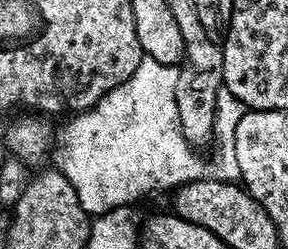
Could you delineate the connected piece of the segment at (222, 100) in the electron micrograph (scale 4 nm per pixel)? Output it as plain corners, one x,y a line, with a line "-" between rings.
142,55
139,62
139,66
136,67
134,74
127,80
127,82
121,84
113,91
109,91
103,99
96,104
95,107
86,109
83,113
76,113
72,115
68,120
70,120
60,132
58,138
56,135
55,145
53,148
53,155
55,154
54,164
58,171
62,172
68,181
71,182
71,186
75,190
76,197
79,198
80,205
83,206
86,213
90,216
98,216
103,213
110,212
111,209
130,207
135,204
135,201
141,199
143,196
147,196
153,192
159,190
175,190
187,182
199,181
199,180
217,180
217,181
227,181
229,183
234,183
238,181
241,176
241,171
238,166
238,159
235,158
235,130
238,128
239,119
242,118
243,114
247,110
245,105
239,102
237,98
229,90
222,87
218,91
218,96
216,98
216,112
214,114
214,128
213,128
213,140
215,144
215,150
213,152
213,158
211,160
205,160
203,157
195,154
194,147
189,143
185,134
183,134
181,120
179,118
179,108
177,108
177,102
175,98
175,82
172,77
176,75
176,67
170,64
163,64
161,62
156,62
150,56

